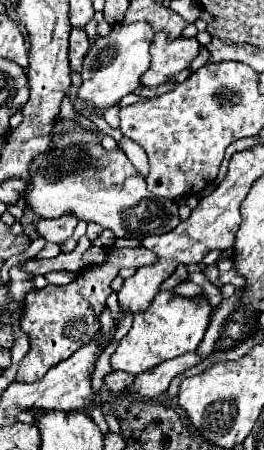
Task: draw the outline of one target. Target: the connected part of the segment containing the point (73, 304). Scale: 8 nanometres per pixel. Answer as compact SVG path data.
M138 246L138 248L110 248L104 262L86 266L84 270L80 270L76 274L76 278L70 284L66 284L66 286L48 284L46 288L30 290L26 294L26 298L24 298L24 308L22 308L22 318L20 318L20 328L30 338L30 350L28 350L28 354L18 364L16 382L36 382L38 378L42 378L46 374L46 370L50 370L50 366L56 366L58 362L70 358L70 354L74 354L74 350L80 350L86 342L92 342L94 336L100 330L100 314L106 308L106 298L112 294L110 282L118 276L118 272L122 268L152 266L156 262L158 262L158 256L152 250L142 248L142 246Z

